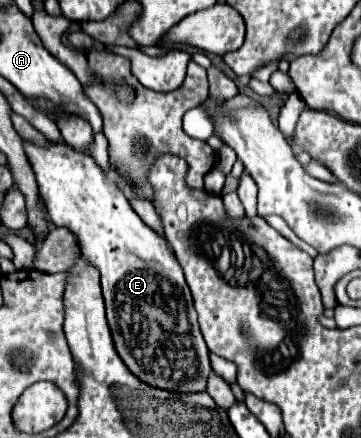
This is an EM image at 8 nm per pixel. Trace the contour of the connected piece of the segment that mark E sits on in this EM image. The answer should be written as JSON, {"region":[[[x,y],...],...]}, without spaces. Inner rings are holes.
{"region":[[[26,139],[24,151],[36,173],[36,181],[44,197],[50,221],[56,227],[68,227],[72,233],[76,233],[76,239],[82,247],[82,257],[102,275],[106,319],[112,329],[116,351],[126,367],[152,387],[180,393],[204,391],[206,379],[212,371],[208,361],[208,347],[196,321],[196,309],[192,305],[192,295],[186,285],[182,267],[178,265],[172,249],[162,237],[158,237],[140,221],[124,193],[120,193],[120,189],[116,189],[116,185],[106,179],[104,171],[96,165],[96,161],[92,161],[92,157],[74,151],[66,143],[48,143],[42,147]]]}

